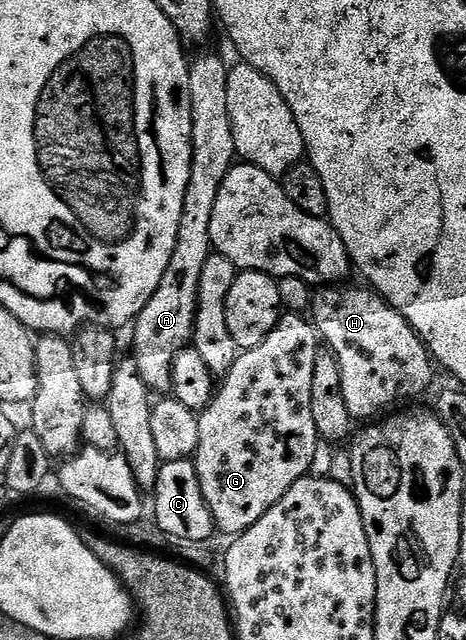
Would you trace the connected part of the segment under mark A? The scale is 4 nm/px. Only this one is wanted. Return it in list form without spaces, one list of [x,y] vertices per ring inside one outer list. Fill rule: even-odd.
[[[202,54],[193,59],[189,72],[189,99],[192,103],[193,156],[188,176],[188,188],[184,192],[184,212],[180,212],[180,232],[176,236],[176,248],[160,288],[144,304],[132,323],[134,330],[133,357],[137,359],[139,376],[151,392],[170,390],[172,364],[181,350],[191,345],[194,322],[198,312],[198,289],[205,262],[212,247],[209,228],[212,210],[220,193],[220,186],[236,165],[235,137],[232,135],[231,114],[228,112],[229,65],[216,54]]]

